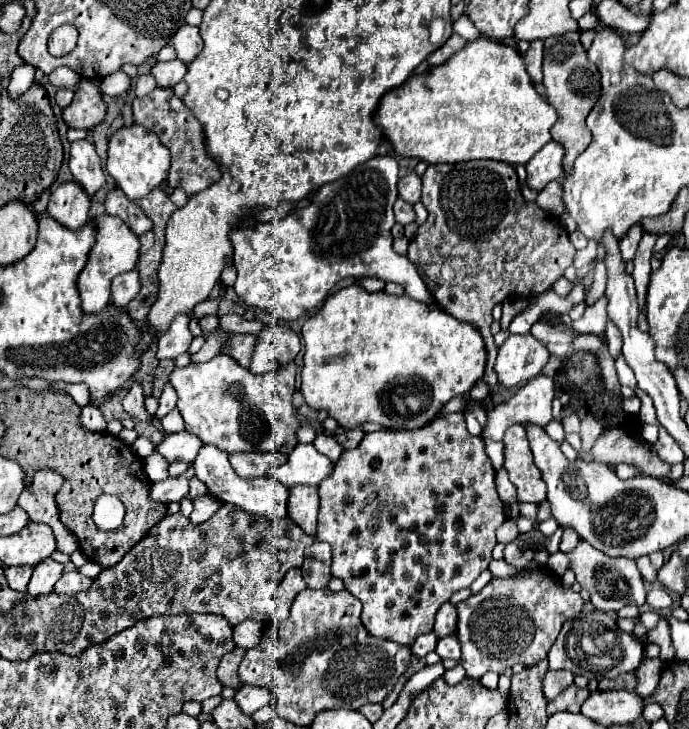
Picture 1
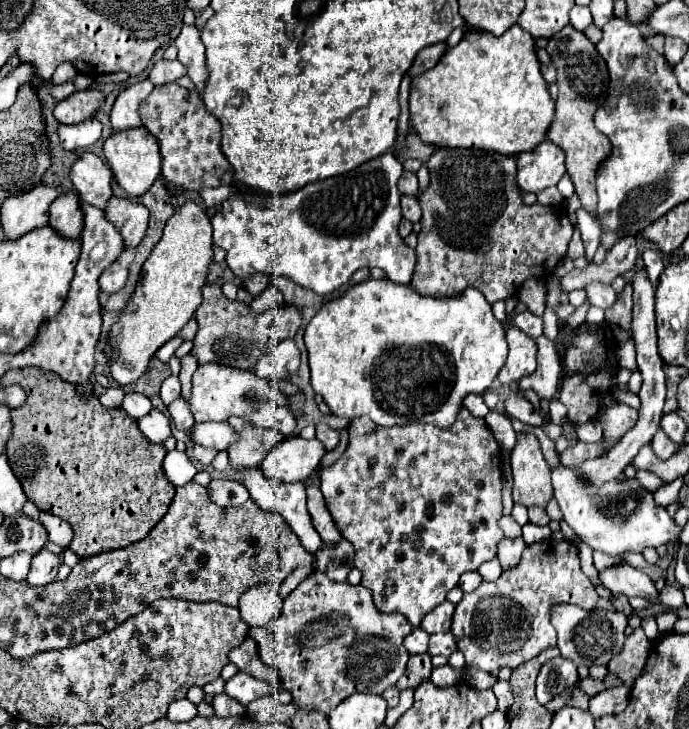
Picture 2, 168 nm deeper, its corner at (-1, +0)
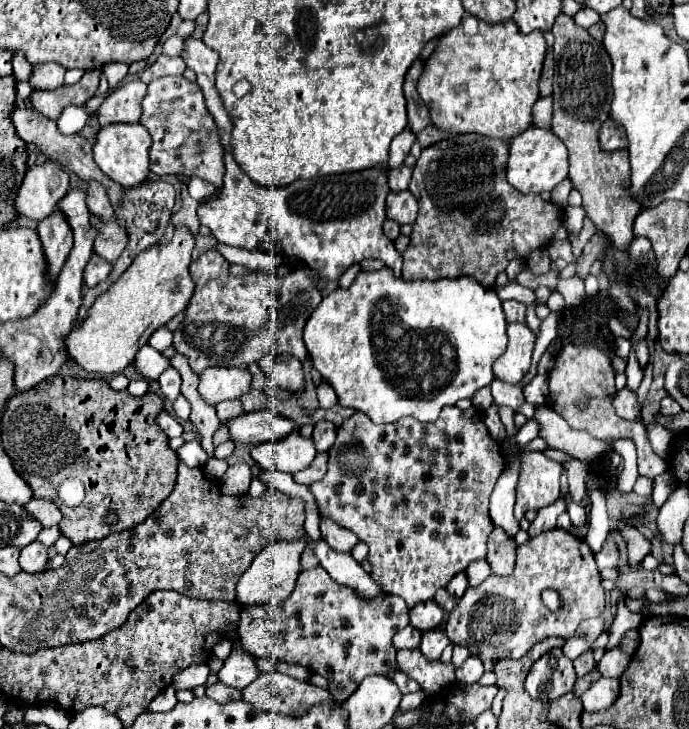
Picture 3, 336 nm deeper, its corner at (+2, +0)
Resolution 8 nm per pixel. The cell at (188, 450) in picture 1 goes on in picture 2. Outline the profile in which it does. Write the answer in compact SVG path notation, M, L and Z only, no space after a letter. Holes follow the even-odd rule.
M200 422L190 428L190 438L194 446L226 450L236 440L236 434L228 422Z

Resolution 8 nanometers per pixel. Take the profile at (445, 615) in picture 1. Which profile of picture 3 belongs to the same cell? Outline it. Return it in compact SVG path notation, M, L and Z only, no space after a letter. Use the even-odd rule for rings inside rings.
M433 600L419 602L417 606L411 608L411 626L415 626L421 632L437 628L441 620L443 620L443 608Z

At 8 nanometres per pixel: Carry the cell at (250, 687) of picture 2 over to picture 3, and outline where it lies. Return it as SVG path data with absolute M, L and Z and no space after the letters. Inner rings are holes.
M236 634L233 650L231 650L229 658L225 660L223 668L217 672L217 676L227 686L243 690L245 686L249 686L253 682L253 678L257 678L259 670L257 670L257 664L255 664L255 656L251 656L247 650L243 650L239 640L241 638Z

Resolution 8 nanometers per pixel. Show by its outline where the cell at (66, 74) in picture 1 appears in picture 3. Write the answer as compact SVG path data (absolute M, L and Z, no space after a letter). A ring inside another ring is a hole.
M45 62L45 64L33 66L29 84L31 88L37 88L37 90L55 90L63 84L63 76L65 76L65 68L61 64Z

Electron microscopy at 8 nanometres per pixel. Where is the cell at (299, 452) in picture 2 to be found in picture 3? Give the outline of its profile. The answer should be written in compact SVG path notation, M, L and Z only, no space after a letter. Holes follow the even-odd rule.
M297 430L287 438L261 442L251 448L251 456L261 468L277 468L289 474L305 470L313 462L315 454L317 450L313 440L303 438Z

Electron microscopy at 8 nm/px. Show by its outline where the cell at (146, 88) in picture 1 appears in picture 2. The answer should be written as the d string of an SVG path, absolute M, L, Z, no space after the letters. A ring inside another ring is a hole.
M146 78L142 82L132 84L114 102L112 114L110 114L110 124L114 130L124 130L124 128L136 128L142 126L140 116L138 116L138 106L140 102L154 90L154 84Z

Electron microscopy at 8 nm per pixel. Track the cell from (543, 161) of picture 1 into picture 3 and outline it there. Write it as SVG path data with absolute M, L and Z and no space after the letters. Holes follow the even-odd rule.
M531 126L529 130L521 132L513 140L509 140L509 162L507 162L507 180L523 194L539 194L545 190L553 190L561 180L567 178L569 162L567 162L567 148L553 134L553 130Z

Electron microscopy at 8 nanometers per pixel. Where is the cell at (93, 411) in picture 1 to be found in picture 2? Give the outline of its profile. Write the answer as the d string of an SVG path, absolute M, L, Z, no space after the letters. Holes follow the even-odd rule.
M108 388L108 390L102 394L102 398L100 398L102 406L108 408L108 410L118 408L118 406L122 404L122 400L124 400L124 392L122 392L120 388Z

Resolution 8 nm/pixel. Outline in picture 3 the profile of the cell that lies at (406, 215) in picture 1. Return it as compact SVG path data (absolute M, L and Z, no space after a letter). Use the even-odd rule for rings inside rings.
M389 192L387 202L385 202L385 210L387 210L387 218L399 222L399 224L413 224L417 218L417 198L409 192Z

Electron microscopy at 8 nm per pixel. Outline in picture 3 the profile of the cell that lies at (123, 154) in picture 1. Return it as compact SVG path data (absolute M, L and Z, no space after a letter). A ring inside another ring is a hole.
M109 124L99 130L97 142L93 146L93 156L97 166L109 178L113 178L125 188L133 188L145 182L149 174L149 148L151 148L151 134L145 130L143 124Z

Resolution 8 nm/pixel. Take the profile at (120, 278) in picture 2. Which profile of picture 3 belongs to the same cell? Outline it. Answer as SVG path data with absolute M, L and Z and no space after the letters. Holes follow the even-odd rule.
M93 254L93 258L87 262L85 266L85 272L83 272L83 282L87 286L95 286L99 282L103 282L111 272L111 264L105 262L101 256Z

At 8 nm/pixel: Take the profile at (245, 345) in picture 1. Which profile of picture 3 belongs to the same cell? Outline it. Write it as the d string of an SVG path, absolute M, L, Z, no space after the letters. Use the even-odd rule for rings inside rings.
M207 250L191 262L189 270L195 282L195 292L189 300L183 322L173 332L173 348L187 356L195 374L201 374L211 366L248 366L252 375L251 387L263 390L268 384L267 378L253 362L259 362L265 354L291 354L299 360L305 360L307 356L303 326L323 298L317 290L319 278L309 266L293 268L283 278L275 272L231 276L229 266L231 264L217 250Z

